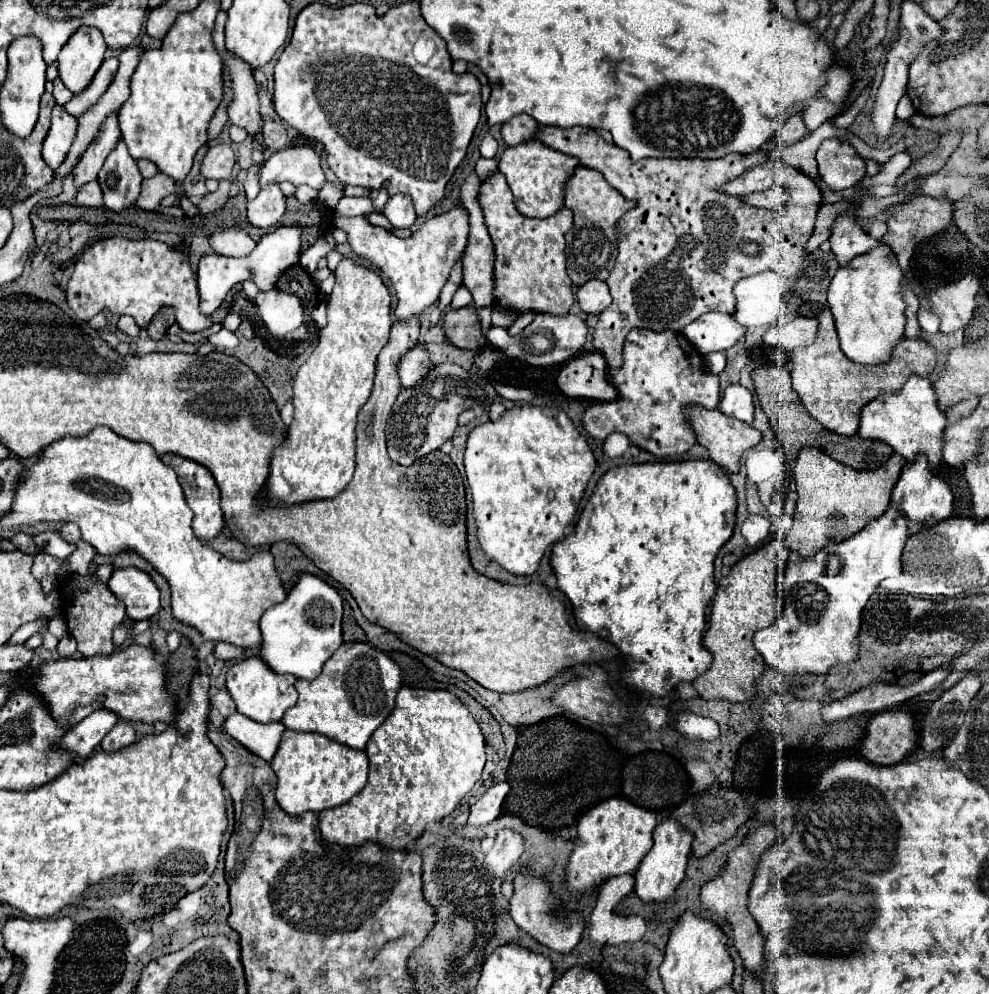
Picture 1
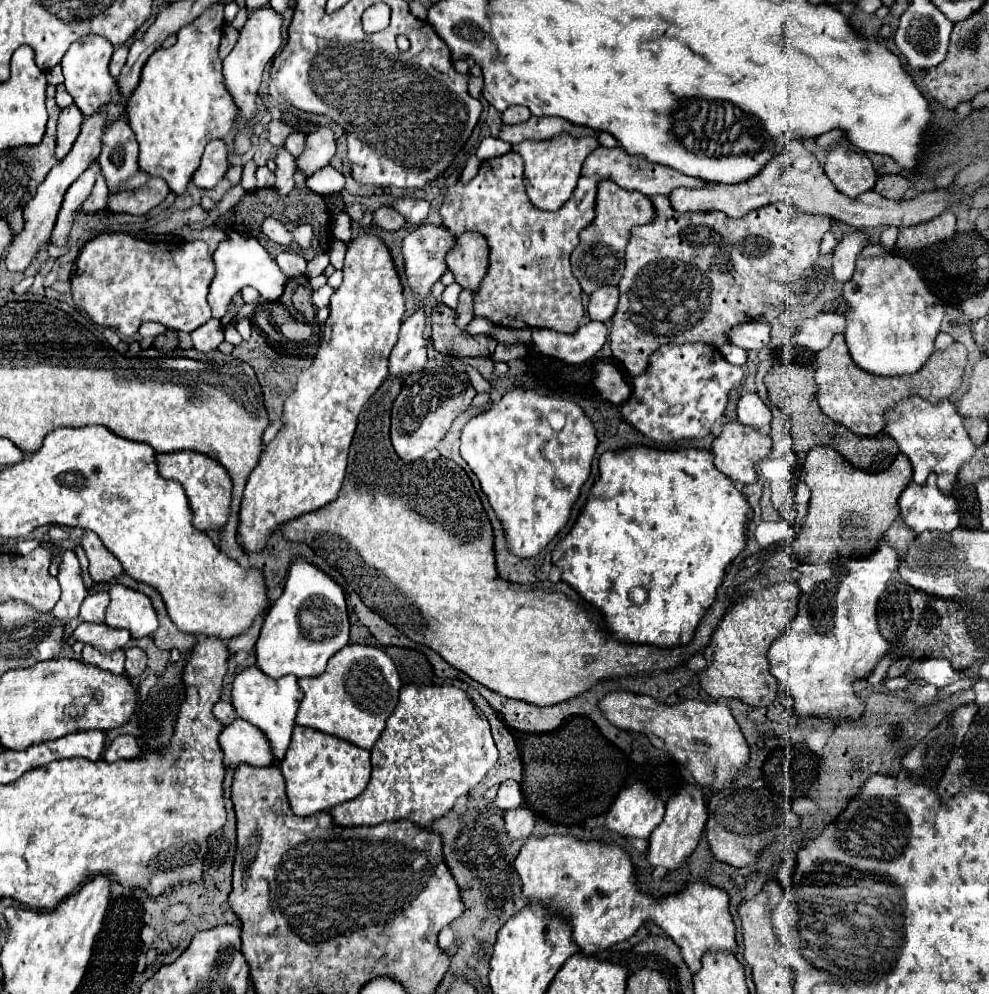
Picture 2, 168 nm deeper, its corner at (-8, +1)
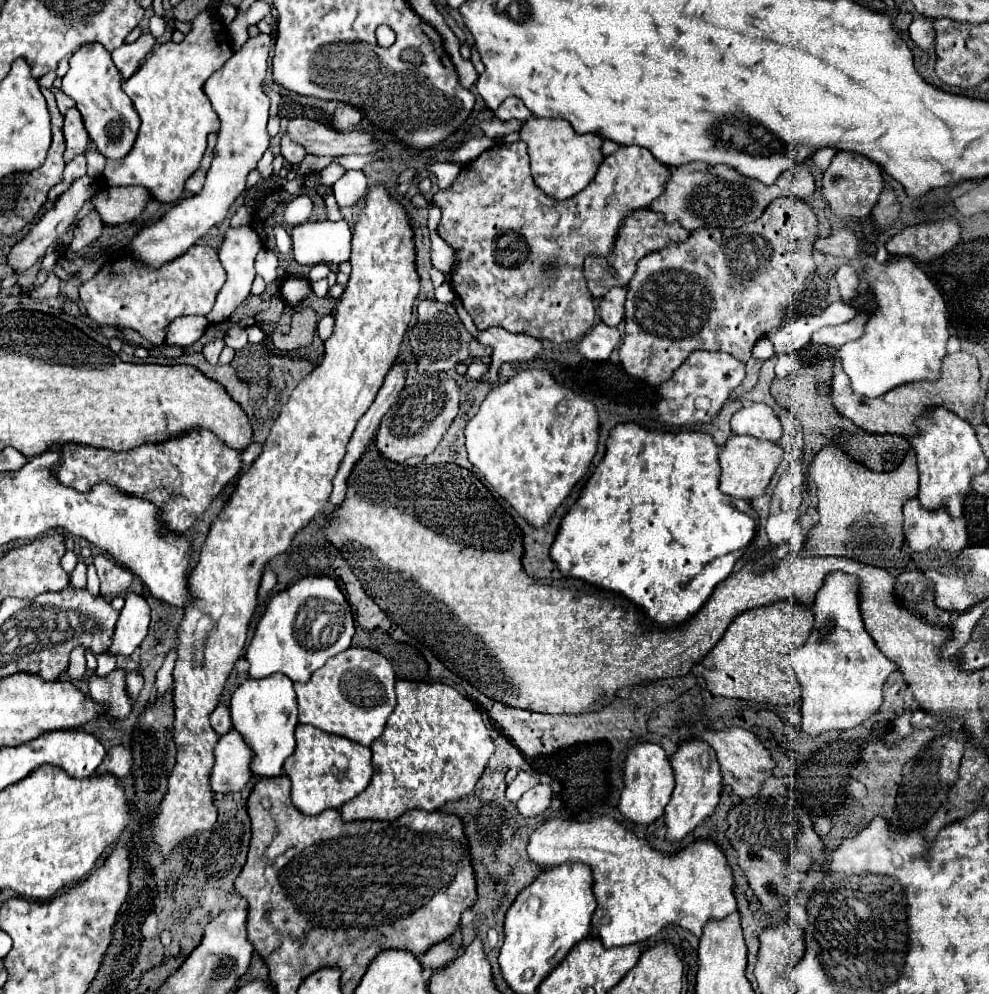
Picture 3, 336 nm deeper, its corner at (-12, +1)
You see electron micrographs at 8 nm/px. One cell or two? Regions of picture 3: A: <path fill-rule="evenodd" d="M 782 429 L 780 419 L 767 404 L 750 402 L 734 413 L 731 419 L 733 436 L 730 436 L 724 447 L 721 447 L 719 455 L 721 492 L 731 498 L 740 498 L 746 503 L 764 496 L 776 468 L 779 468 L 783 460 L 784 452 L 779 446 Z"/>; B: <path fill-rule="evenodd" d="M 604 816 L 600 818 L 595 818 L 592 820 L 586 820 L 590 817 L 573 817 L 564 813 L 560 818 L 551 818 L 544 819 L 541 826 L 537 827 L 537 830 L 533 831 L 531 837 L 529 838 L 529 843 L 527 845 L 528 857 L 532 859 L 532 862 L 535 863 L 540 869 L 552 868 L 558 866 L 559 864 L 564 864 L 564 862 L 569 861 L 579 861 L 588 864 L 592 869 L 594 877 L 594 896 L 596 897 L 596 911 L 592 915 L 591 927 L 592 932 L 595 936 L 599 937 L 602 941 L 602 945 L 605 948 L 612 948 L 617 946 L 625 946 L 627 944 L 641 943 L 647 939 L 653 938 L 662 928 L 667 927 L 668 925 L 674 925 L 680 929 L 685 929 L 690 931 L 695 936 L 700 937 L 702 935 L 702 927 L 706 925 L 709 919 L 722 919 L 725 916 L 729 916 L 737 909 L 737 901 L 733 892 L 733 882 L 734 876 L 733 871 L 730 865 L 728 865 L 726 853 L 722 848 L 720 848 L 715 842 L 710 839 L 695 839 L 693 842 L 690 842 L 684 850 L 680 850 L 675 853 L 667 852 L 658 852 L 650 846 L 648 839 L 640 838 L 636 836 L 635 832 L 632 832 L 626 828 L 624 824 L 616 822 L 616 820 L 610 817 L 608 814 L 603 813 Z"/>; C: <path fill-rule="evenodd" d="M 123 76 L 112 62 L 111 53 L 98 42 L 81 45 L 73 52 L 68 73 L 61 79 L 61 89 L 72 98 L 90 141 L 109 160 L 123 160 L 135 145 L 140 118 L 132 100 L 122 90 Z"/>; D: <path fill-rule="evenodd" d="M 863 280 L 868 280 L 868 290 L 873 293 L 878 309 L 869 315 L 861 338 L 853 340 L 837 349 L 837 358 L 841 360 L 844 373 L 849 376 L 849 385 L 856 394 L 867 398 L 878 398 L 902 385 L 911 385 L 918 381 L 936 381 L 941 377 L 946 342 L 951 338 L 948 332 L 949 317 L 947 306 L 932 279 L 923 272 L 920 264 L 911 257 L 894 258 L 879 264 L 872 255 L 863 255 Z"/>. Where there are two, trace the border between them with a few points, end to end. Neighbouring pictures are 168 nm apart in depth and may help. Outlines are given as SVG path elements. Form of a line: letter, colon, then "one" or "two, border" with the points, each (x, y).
A: two, border (733, 434), (744, 434), (778, 443)
B: one
C: one
D: one

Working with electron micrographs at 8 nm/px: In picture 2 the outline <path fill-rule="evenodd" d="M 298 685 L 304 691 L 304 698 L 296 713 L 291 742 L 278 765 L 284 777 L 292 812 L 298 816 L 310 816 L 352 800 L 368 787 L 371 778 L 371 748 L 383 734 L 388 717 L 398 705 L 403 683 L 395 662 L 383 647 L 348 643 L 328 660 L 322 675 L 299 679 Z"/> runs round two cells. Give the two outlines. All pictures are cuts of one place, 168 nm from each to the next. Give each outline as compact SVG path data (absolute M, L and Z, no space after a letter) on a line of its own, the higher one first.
M348 643L328 660L322 675L299 679L298 685L304 691L304 698L295 725L314 728L371 751L398 705L403 683L395 662L383 647Z
M295 725L284 759L278 765L292 812L298 816L310 816L329 811L364 792L371 778L371 751L314 728Z

